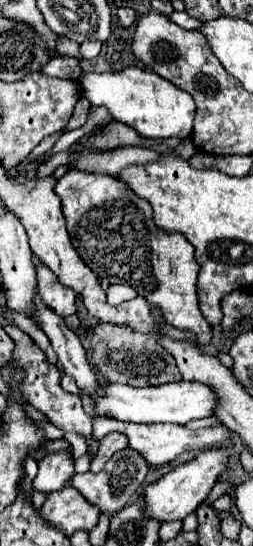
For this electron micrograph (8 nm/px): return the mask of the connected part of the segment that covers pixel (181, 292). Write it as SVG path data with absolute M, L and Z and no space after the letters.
M70 169L62 179L58 179L54 193L60 197L62 203L62 213L66 217L66 227L72 239L72 247L78 251L82 261L94 269L98 277L108 279L110 283L126 283L140 297L144 297L150 307L158 309L162 319L182 331L194 333L196 345L208 345L212 339L212 327L208 321L202 317L200 307L198 307L198 293L196 293L196 279L200 265L194 259L194 247L186 241L184 235L180 233L164 233L158 229L152 221L152 209L148 201L138 199L126 183L122 183L116 177L110 175L96 175L88 171L76 171Z

